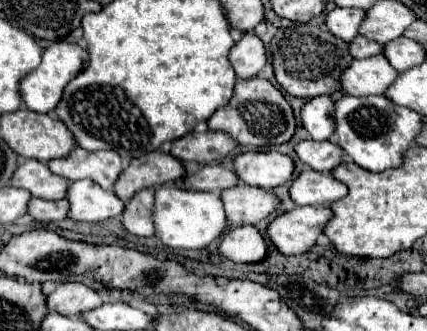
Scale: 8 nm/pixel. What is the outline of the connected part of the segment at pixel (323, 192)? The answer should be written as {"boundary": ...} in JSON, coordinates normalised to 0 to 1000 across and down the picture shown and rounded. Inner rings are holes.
{"boundary":[[[714,511],[681,565],[681,601],[696,619],[770,622],[813,589],[808,553],[789,547],[775,523]]]}

